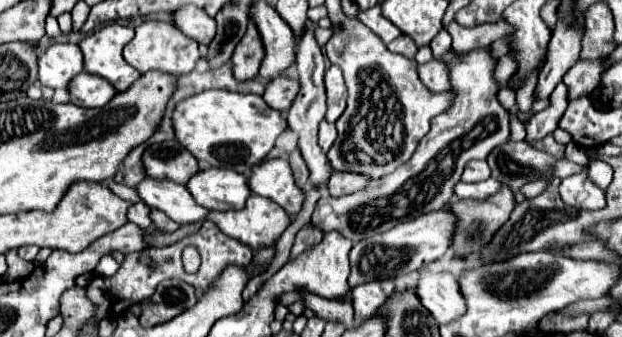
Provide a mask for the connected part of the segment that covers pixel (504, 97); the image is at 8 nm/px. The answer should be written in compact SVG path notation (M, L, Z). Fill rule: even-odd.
M501 88L497 92L497 98L499 98L499 104L507 110L515 110L515 92L511 88Z

